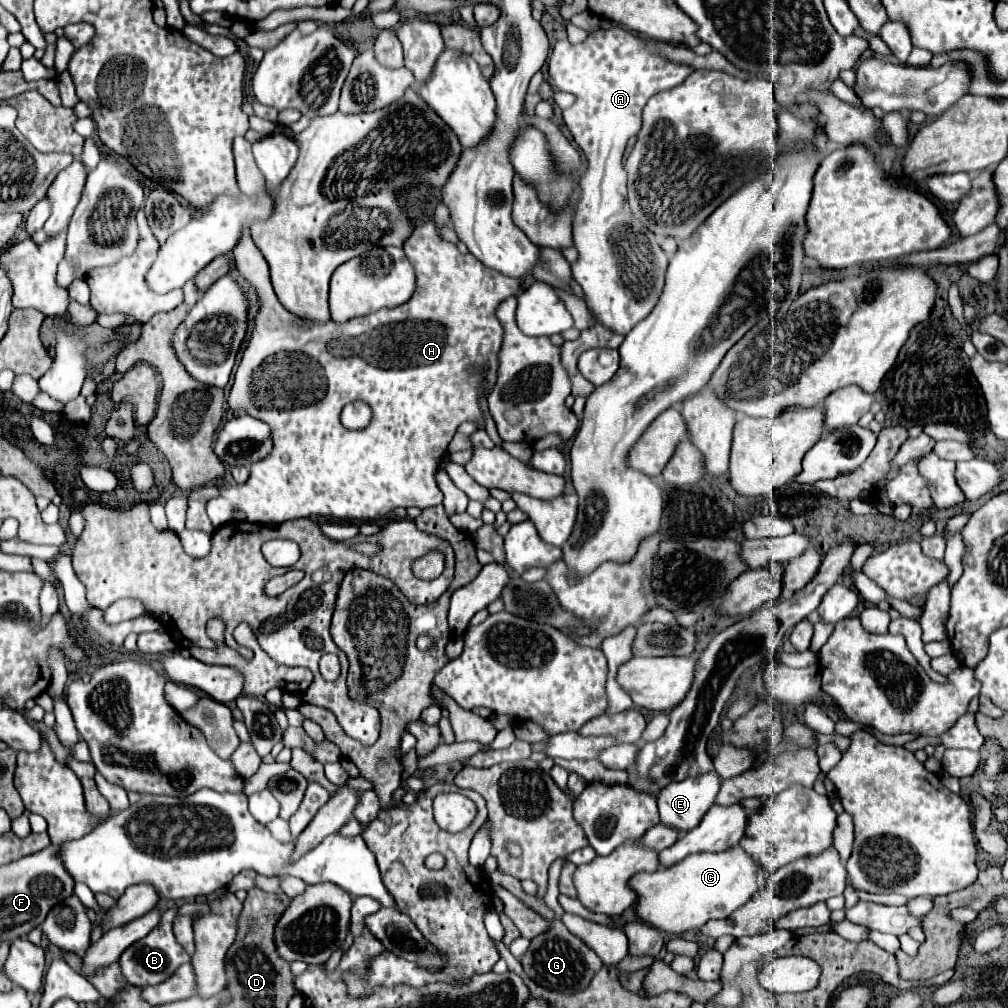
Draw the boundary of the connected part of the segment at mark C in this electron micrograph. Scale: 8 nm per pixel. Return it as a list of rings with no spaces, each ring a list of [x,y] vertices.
[[[736,845],[718,853],[692,853],[680,863],[660,867],[654,873],[636,873],[630,887],[638,893],[638,915],[642,921],[660,931],[682,935],[688,929],[702,927],[710,919],[730,917],[738,907],[758,895],[764,883],[764,867]]]

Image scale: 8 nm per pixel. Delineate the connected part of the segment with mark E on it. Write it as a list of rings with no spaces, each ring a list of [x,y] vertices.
[[[716,771],[670,783],[658,795],[660,821],[676,827],[680,833],[694,829],[714,805],[720,783],[722,779]]]

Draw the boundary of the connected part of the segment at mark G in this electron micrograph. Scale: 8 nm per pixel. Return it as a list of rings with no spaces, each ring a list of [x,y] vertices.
[[[556,915],[550,931],[530,941],[530,947],[522,959],[522,967],[538,985],[548,987],[548,989],[556,989],[562,993],[574,993],[574,991],[582,991],[584,987],[588,987],[588,983],[596,975],[596,971],[600,971],[602,961],[578,937],[570,935],[566,931],[566,927],[562,925],[560,917]]]

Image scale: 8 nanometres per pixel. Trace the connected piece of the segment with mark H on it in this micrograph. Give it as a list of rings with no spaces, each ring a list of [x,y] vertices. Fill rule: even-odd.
[[[430,221],[416,227],[404,243],[404,253],[416,267],[416,291],[410,301],[344,323],[336,323],[334,319],[316,323],[292,315],[278,303],[270,283],[268,265],[250,233],[244,231],[232,257],[246,281],[258,289],[262,309],[236,371],[228,403],[232,409],[268,423],[274,449],[268,459],[252,463],[250,477],[244,485],[222,487],[220,497],[208,501],[206,509],[214,529],[232,521],[234,511],[245,513],[250,523],[280,525],[290,519],[312,515],[368,521],[386,517],[398,507],[426,509],[442,503],[436,485],[438,463],[446,455],[448,443],[460,423],[470,421],[476,423],[478,429],[484,429],[486,425],[480,397],[482,391],[484,395],[490,395],[496,385],[498,353],[504,339],[496,309],[504,299],[518,295],[520,283],[490,271],[472,253],[460,253],[458,247],[446,241]],[[350,401],[364,401],[374,409],[374,419],[370,421],[368,431],[348,431],[340,423],[340,411]]]

